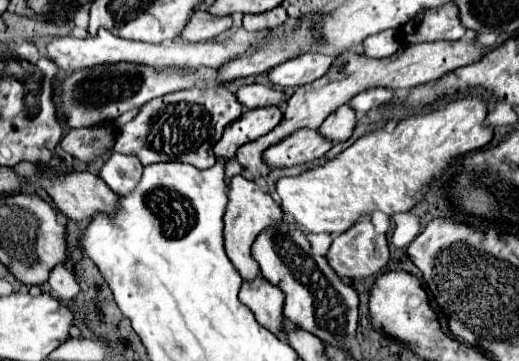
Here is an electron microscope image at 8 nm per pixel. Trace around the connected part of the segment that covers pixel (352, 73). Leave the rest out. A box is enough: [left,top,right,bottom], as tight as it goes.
[226,39,488,181]

